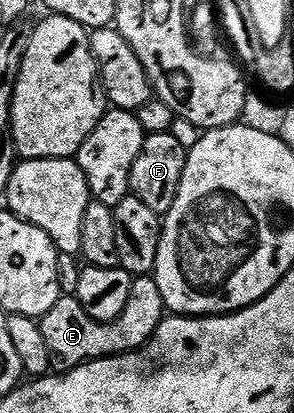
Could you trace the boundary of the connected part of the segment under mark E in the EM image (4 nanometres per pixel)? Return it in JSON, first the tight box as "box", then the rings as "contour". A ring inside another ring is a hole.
{"box":[41,275,164,371],"contour":[[[151,275],[135,277],[132,280],[129,303],[125,303],[125,311],[121,311],[121,315],[117,315],[117,319],[112,321],[95,321],[74,296],[60,296],[59,302],[41,318],[50,368],[55,371],[66,371],[84,365],[86,361],[133,353],[150,341],[157,327],[163,322],[164,316],[161,290]]]}

